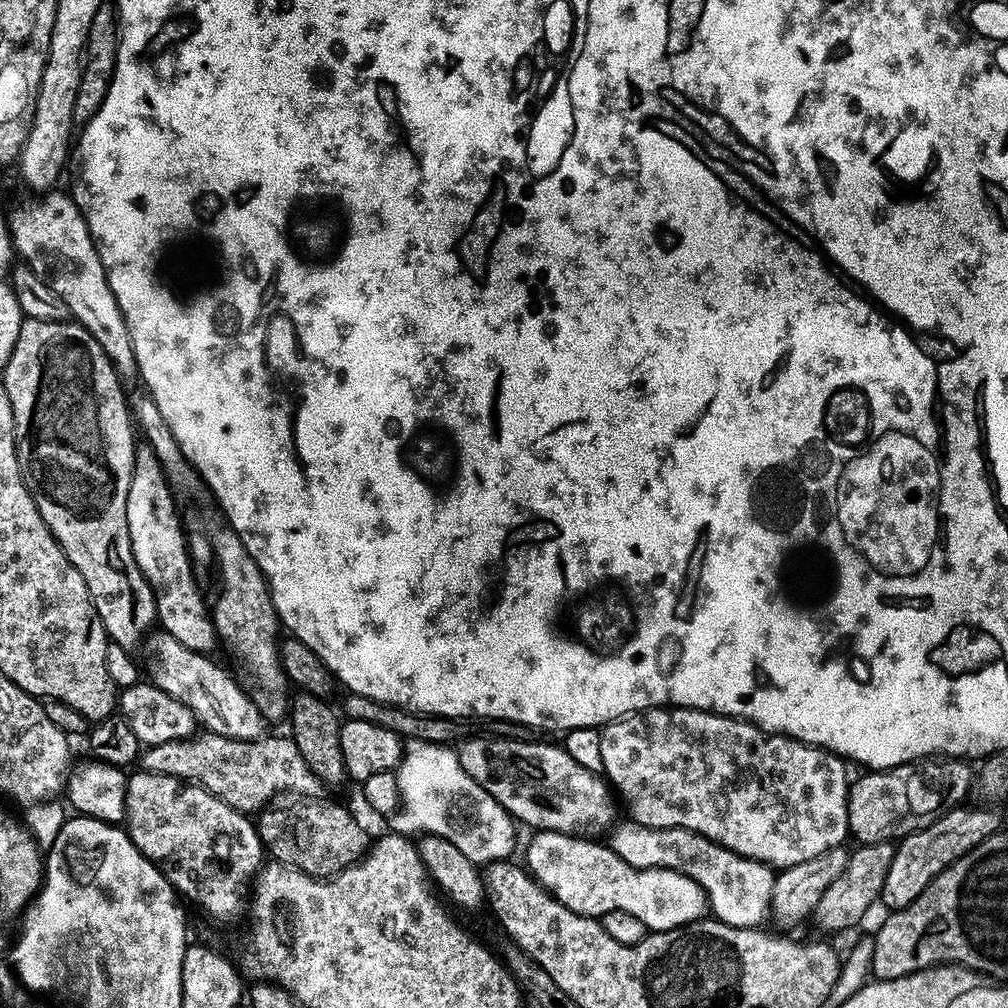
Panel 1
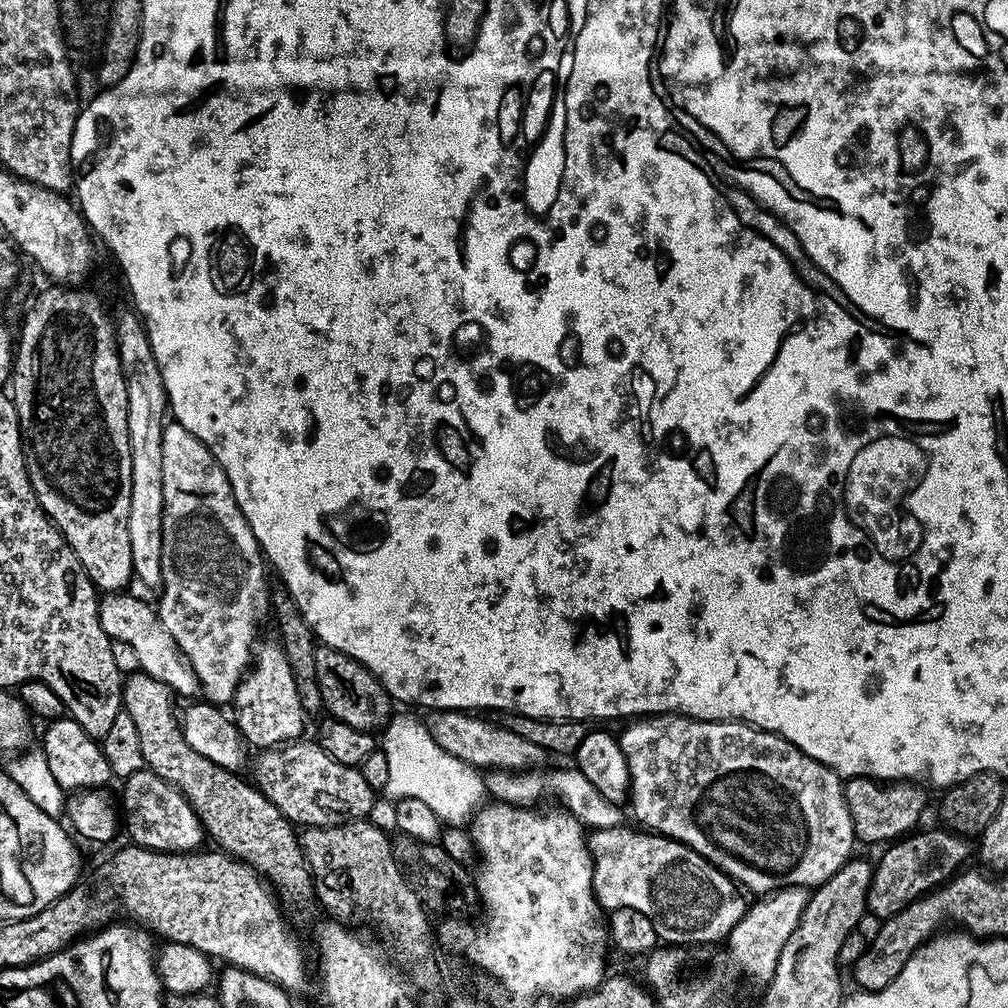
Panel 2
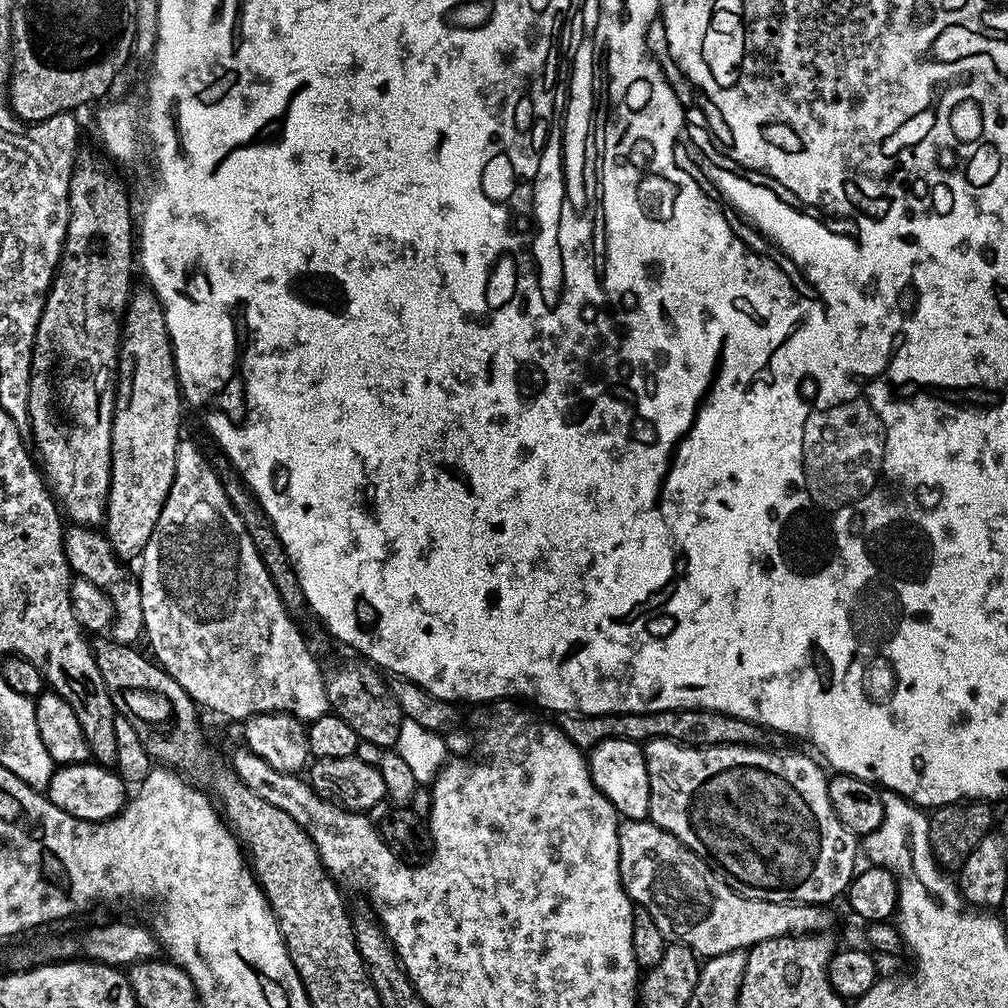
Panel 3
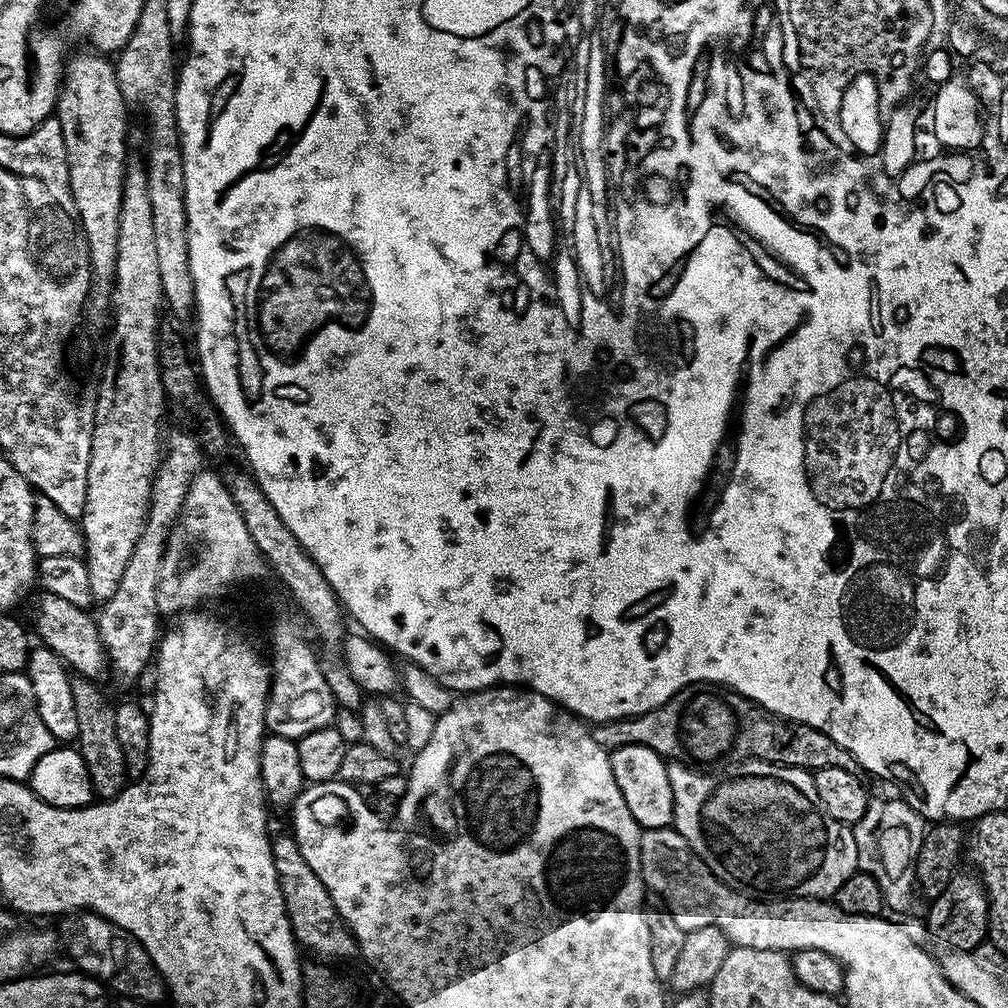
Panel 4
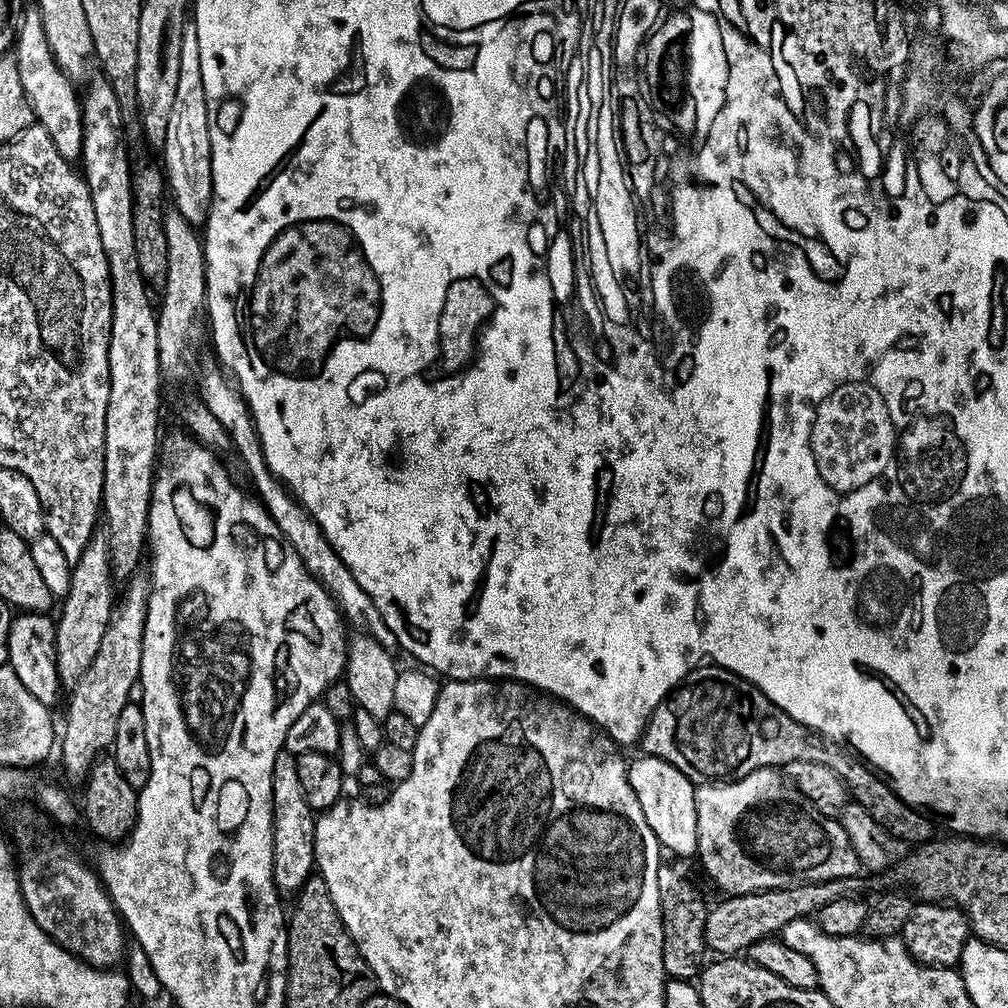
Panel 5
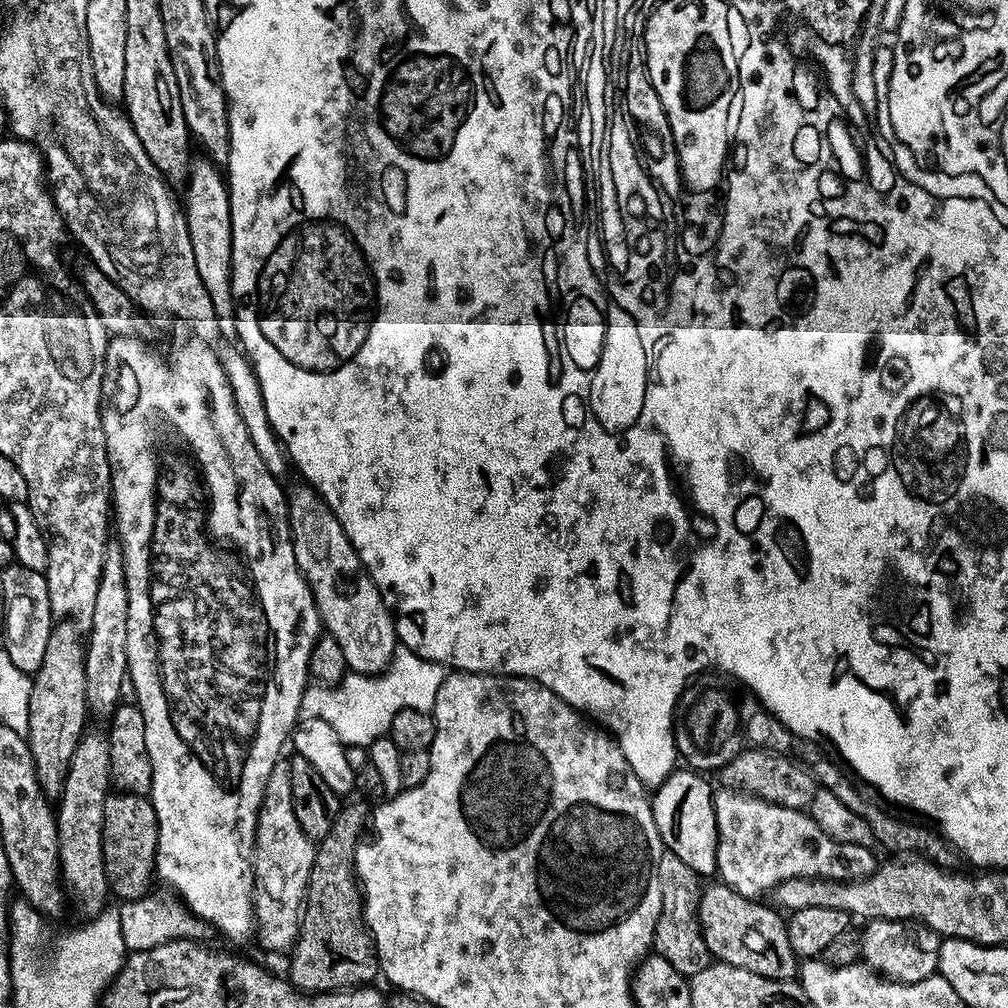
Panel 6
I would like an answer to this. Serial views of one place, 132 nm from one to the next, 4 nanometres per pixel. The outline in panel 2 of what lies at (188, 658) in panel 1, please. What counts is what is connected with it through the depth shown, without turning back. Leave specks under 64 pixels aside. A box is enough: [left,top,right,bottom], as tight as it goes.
[99,594,200,697]

